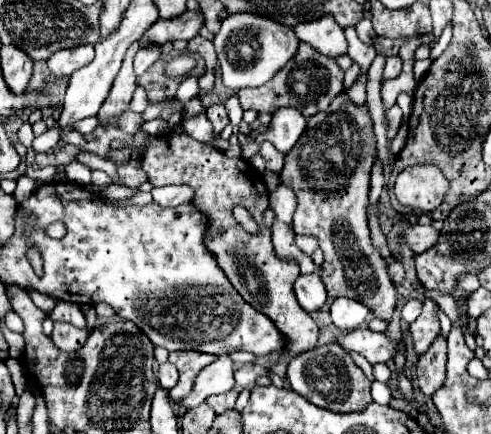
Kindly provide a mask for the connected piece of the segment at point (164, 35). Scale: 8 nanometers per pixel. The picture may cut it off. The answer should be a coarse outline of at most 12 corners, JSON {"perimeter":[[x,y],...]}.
{"perimeter":[[203,12],[159,18],[145,44],[191,40],[205,24]]}

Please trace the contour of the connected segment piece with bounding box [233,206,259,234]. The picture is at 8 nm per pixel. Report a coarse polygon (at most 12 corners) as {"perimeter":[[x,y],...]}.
{"perimeter":[[243,206],[233,208],[233,216],[249,234],[259,232],[257,222]]}

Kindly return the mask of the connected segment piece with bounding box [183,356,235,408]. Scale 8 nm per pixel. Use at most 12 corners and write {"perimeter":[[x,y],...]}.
{"perimeter":[[219,356],[205,366],[183,398],[195,408],[235,386],[233,362]]}

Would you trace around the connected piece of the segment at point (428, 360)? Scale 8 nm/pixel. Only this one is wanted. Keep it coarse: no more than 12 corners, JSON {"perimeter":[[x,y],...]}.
{"perimeter":[[443,336],[415,366],[417,386],[433,396],[445,384]]}

